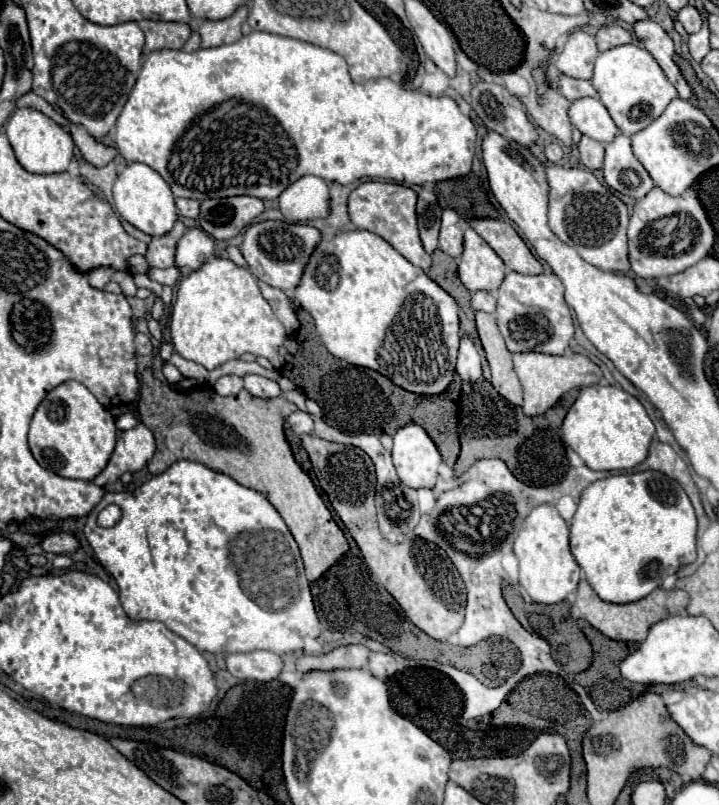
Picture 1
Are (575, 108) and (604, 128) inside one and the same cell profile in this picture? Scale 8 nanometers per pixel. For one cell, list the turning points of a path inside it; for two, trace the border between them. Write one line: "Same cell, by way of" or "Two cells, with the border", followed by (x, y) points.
Same cell, by way of (604, 120)

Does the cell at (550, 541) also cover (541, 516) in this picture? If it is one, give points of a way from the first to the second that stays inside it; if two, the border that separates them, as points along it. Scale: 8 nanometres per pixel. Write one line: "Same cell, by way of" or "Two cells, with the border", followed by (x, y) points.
Same cell, by way of (545, 540)

